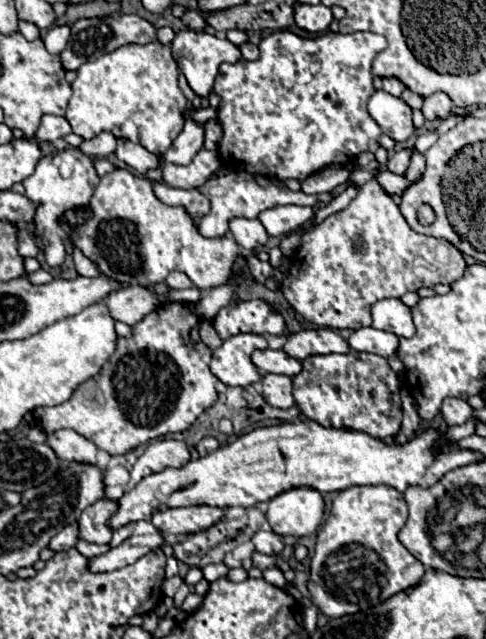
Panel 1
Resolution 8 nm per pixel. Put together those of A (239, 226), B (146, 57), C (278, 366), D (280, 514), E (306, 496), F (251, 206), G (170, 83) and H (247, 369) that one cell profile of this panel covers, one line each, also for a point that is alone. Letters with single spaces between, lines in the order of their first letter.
A
B G
C
D E
F
H

